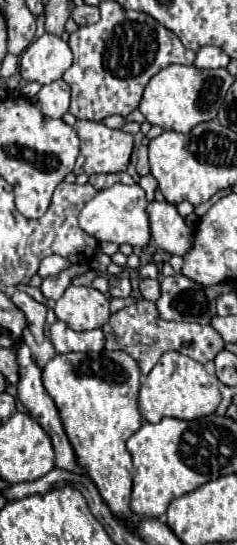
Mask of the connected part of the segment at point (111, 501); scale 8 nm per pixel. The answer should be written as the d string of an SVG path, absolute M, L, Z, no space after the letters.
M120 350L56 354L44 366L42 380L60 412L76 458L96 484L102 500L114 516L138 522L140 516L130 510L132 458L126 450L126 440L142 426L142 416L138 412L140 368L136 360Z

